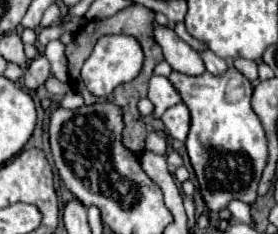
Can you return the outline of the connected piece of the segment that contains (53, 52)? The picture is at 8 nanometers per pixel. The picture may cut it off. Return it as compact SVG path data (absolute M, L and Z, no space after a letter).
M50 41L45 47L44 55L48 57L50 67L52 67L52 75L60 81L68 81L69 73L67 69L67 59L65 56L65 45L62 41Z

